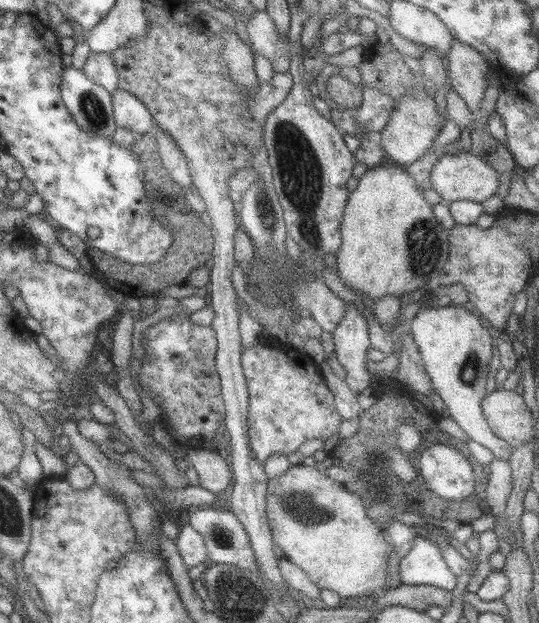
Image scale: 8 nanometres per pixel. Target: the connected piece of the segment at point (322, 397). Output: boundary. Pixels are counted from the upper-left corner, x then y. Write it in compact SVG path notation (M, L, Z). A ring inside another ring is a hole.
M259 337L253 346L241 348L241 367L249 397L247 424L249 446L254 460L262 466L272 454L287 456L312 439L328 439L337 432L343 419L333 404L333 395L324 384L320 370L304 350L282 344L276 338Z

